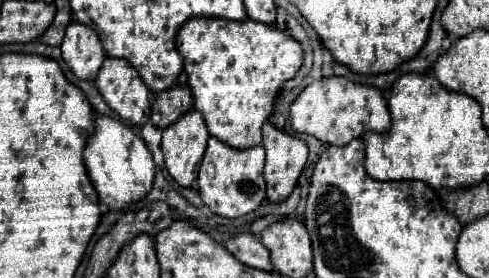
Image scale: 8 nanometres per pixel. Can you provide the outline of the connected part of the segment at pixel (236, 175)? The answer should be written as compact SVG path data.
M210 137L198 173L198 191L202 195L202 201L206 203L206 207L210 207L212 213L228 219L238 219L242 215L252 213L266 197L266 183L262 177L262 169L264 169L262 145L246 151L238 151L224 145L216 137Z

